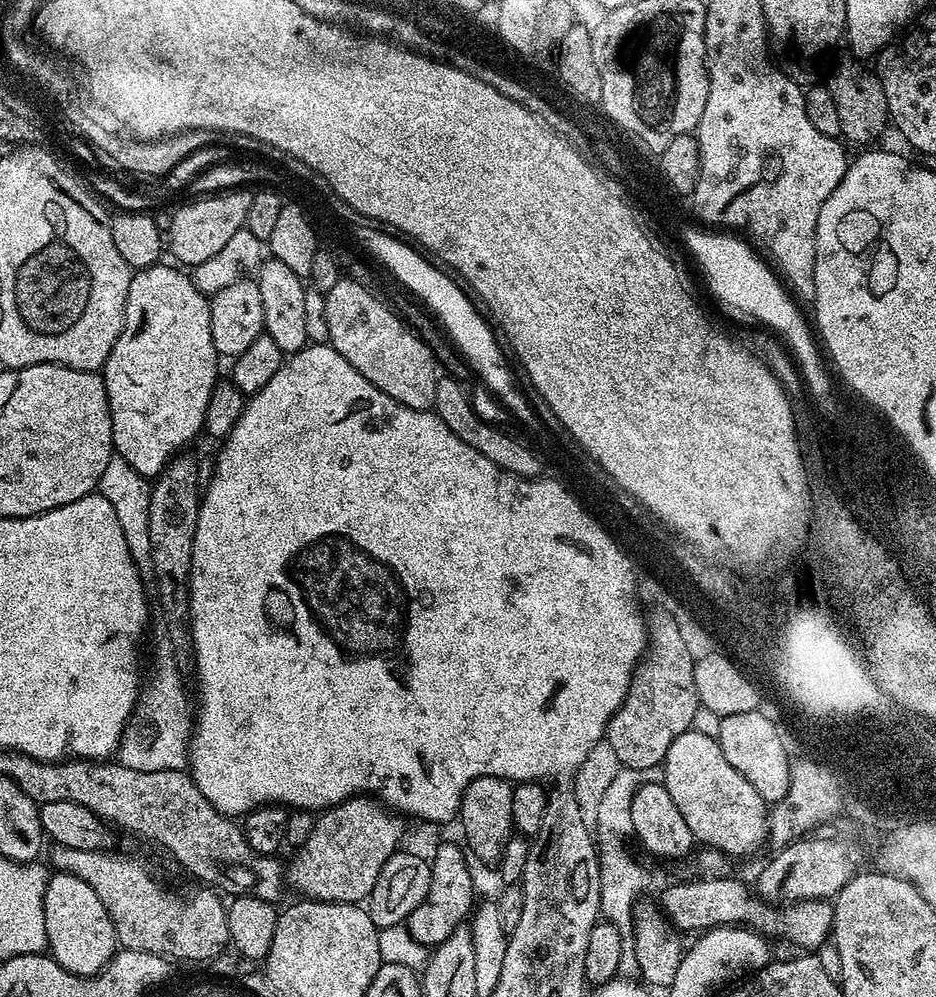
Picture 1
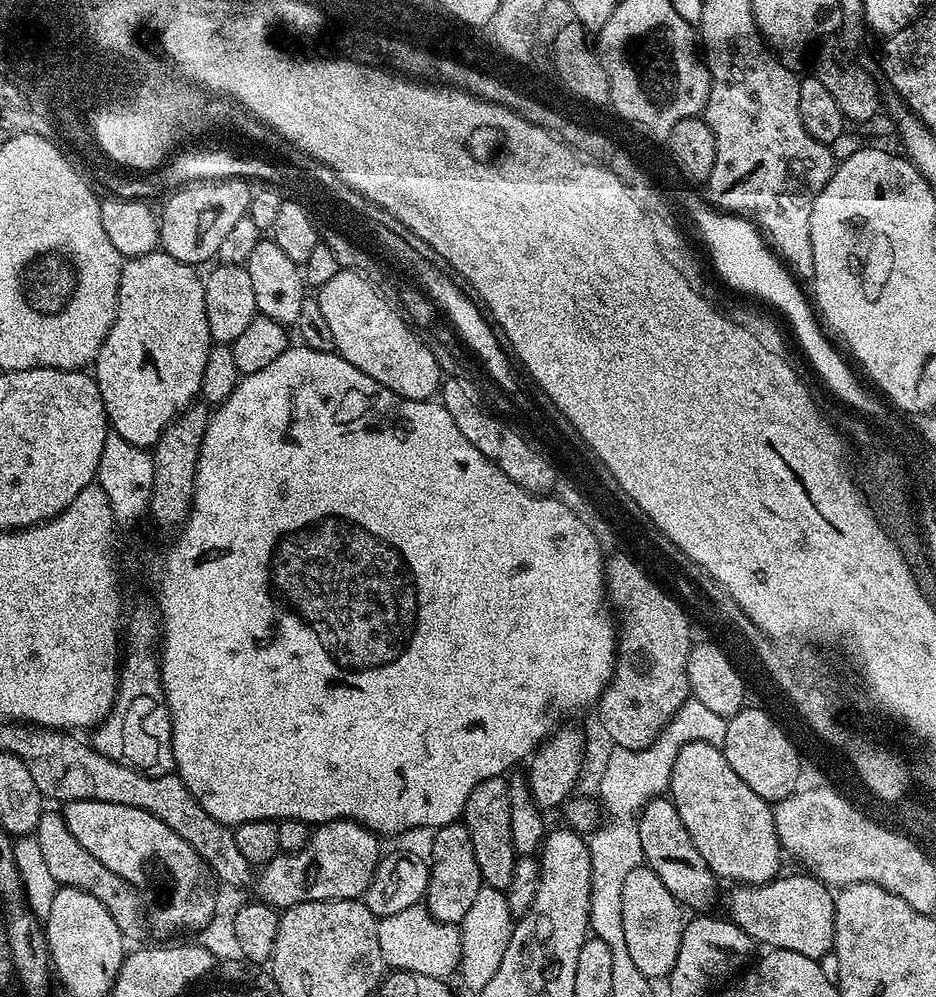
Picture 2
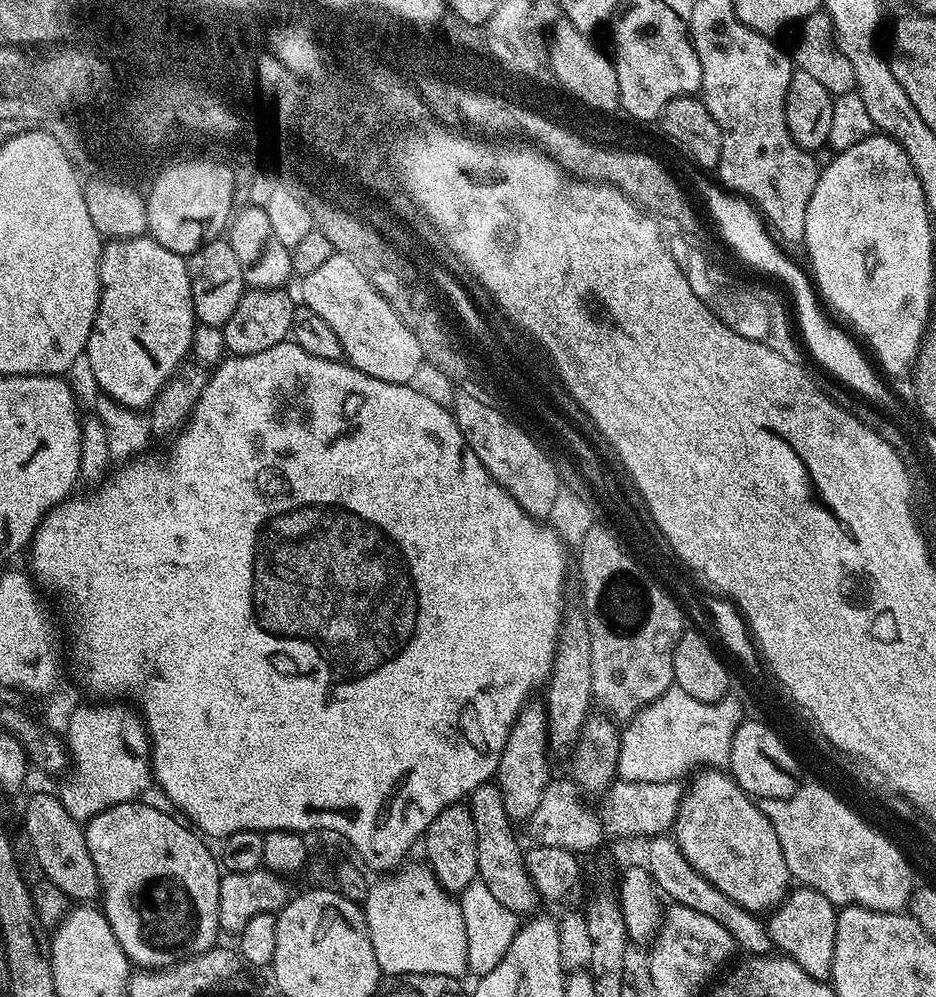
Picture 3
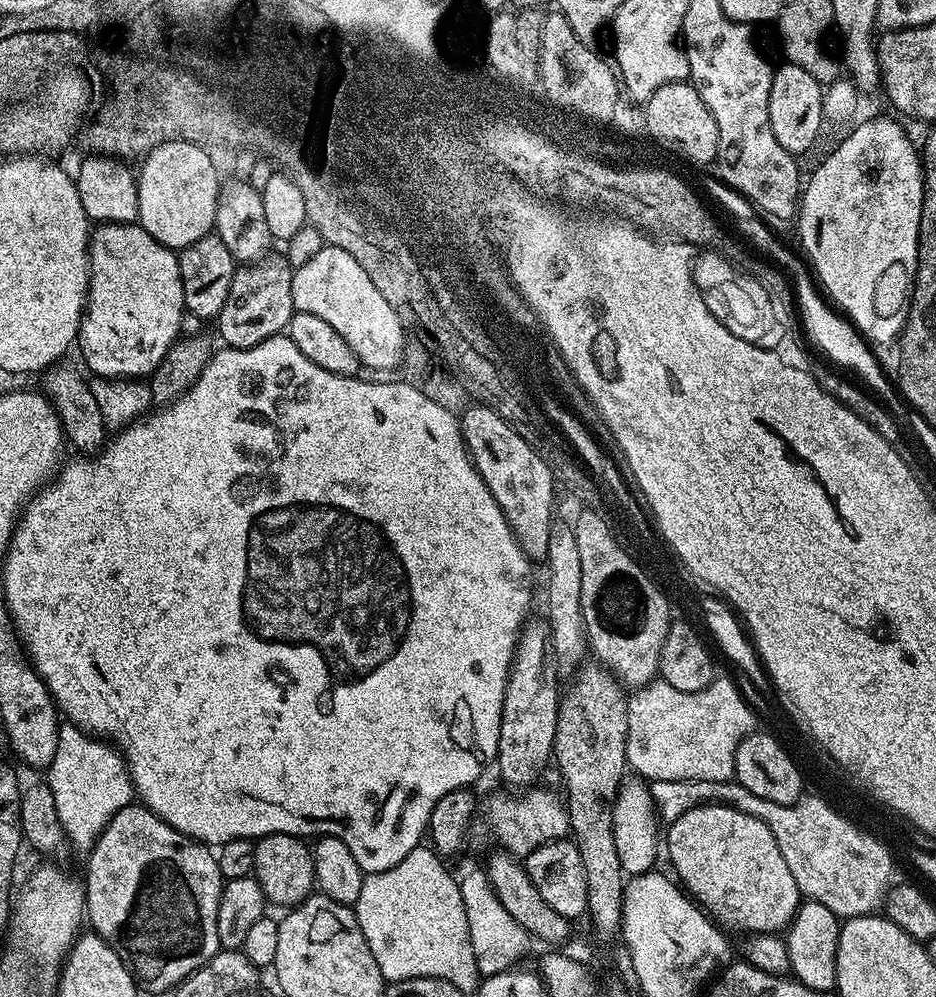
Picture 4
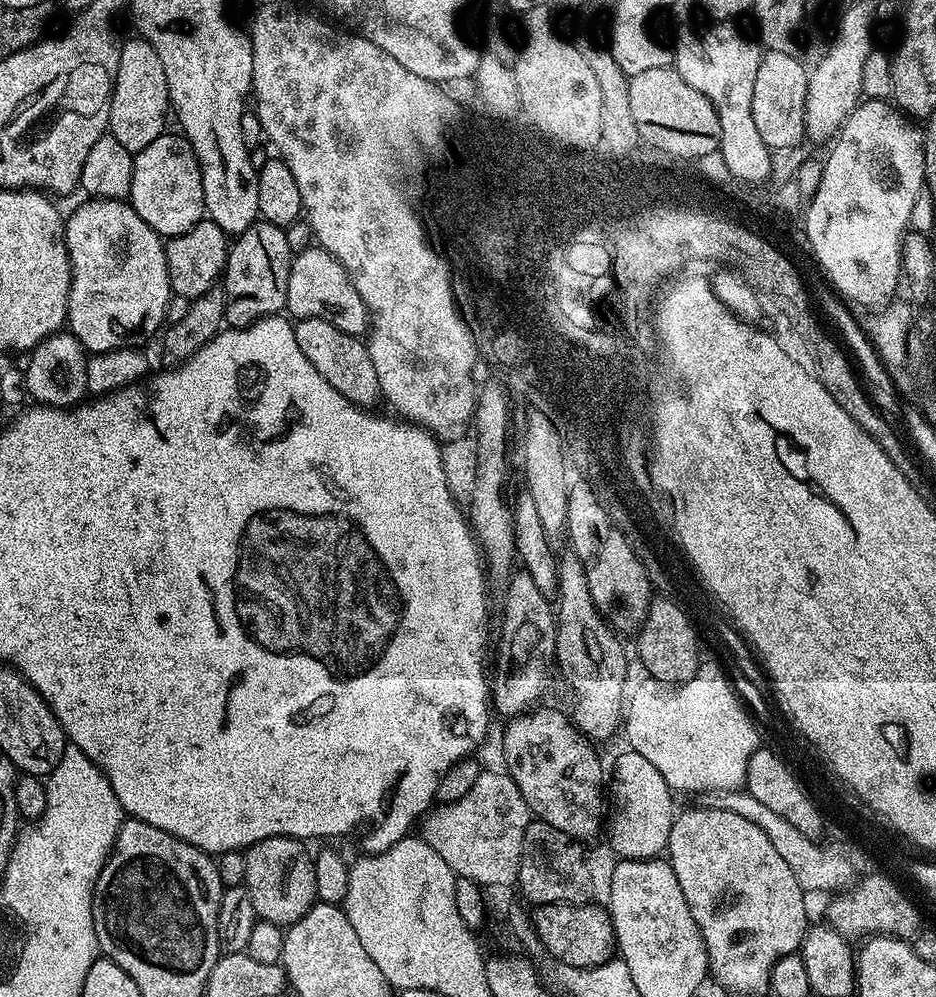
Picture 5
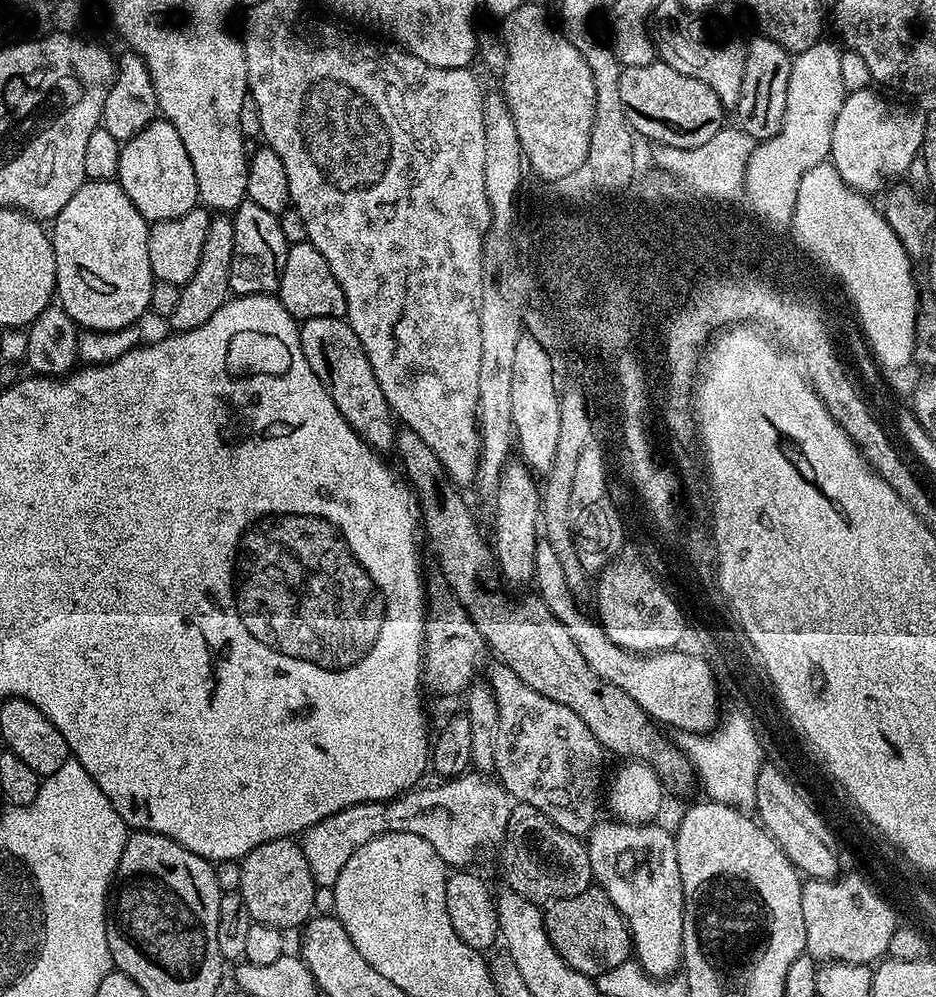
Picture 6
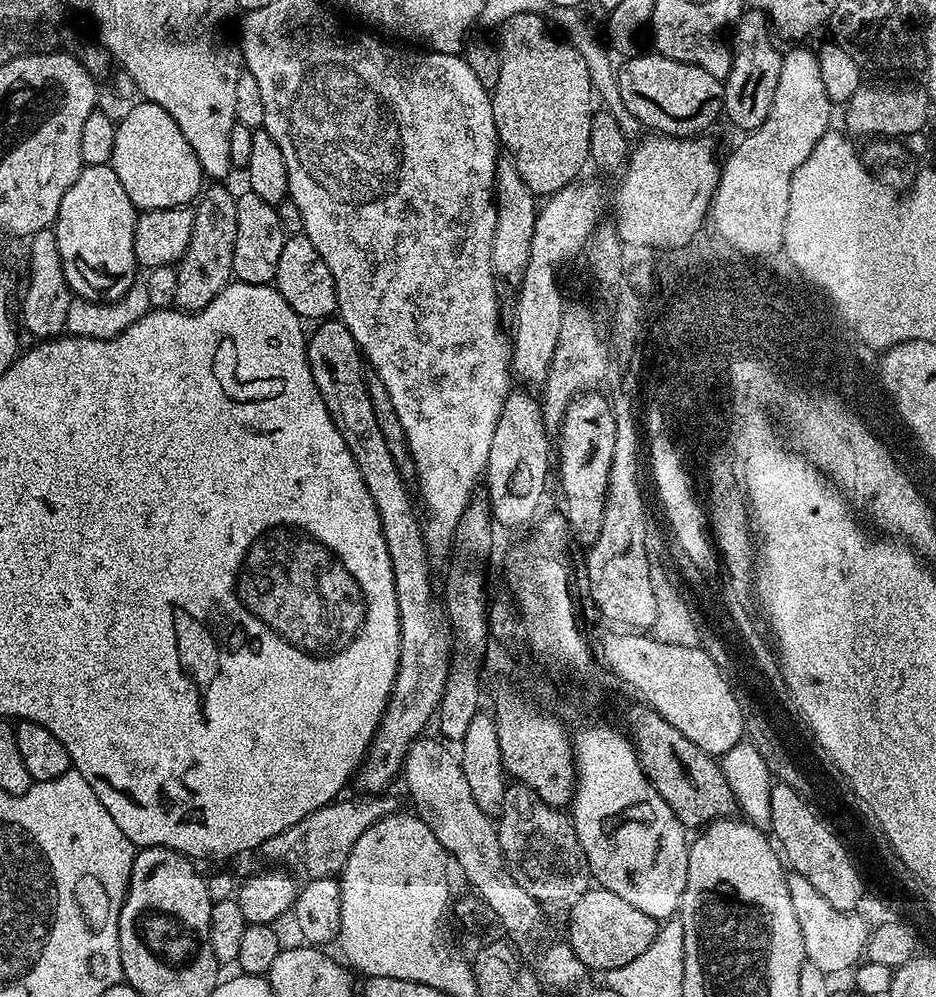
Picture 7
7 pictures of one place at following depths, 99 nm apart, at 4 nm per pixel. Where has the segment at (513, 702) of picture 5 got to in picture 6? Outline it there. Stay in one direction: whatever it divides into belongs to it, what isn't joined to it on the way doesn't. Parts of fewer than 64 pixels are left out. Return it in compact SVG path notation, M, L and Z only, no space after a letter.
M510 462L504 467L504 472L500 476L500 484L494 493L494 499L496 499L496 534L494 538L492 537L494 560L496 556L501 572L512 584L531 585L533 583L538 533L542 528L540 510L542 488L538 482L536 485L535 479L537 480L537 477L527 464Z

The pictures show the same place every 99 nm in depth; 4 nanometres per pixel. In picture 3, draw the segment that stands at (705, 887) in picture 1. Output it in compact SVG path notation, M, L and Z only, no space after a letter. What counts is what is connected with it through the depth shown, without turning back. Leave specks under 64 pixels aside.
M800 886L789 891L766 920L773 945L783 955L798 962L798 966L802 966L802 970L806 970L806 974L815 980L827 981L831 977L834 962L837 911L837 905L832 904L830 898L818 894L818 890Z

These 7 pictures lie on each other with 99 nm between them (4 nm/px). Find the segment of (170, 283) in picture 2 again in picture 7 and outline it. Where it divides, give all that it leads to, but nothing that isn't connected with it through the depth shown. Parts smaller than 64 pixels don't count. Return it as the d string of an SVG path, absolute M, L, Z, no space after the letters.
M111 163L81 167L74 186L66 190L66 198L58 206L54 225L62 270L73 294L86 300L113 301L130 291L134 283L132 271L138 268L134 254L137 215Z

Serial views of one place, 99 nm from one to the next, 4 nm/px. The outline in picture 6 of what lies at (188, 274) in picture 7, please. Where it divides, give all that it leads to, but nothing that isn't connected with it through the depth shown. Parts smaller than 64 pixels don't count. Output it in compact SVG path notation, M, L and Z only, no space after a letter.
M216 214L208 221L206 242L202 245L202 258L198 258L198 270L194 278L180 289L178 306L170 317L172 332L189 332L214 318L214 314L230 299L230 258L234 254L234 226L231 215Z

